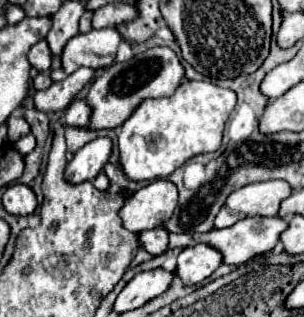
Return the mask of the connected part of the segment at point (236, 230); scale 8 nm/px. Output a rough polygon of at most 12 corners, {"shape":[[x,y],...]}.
{"shape":[[247,217],[227,229],[171,233],[169,247],[205,243],[223,263],[271,251],[287,221]]}

